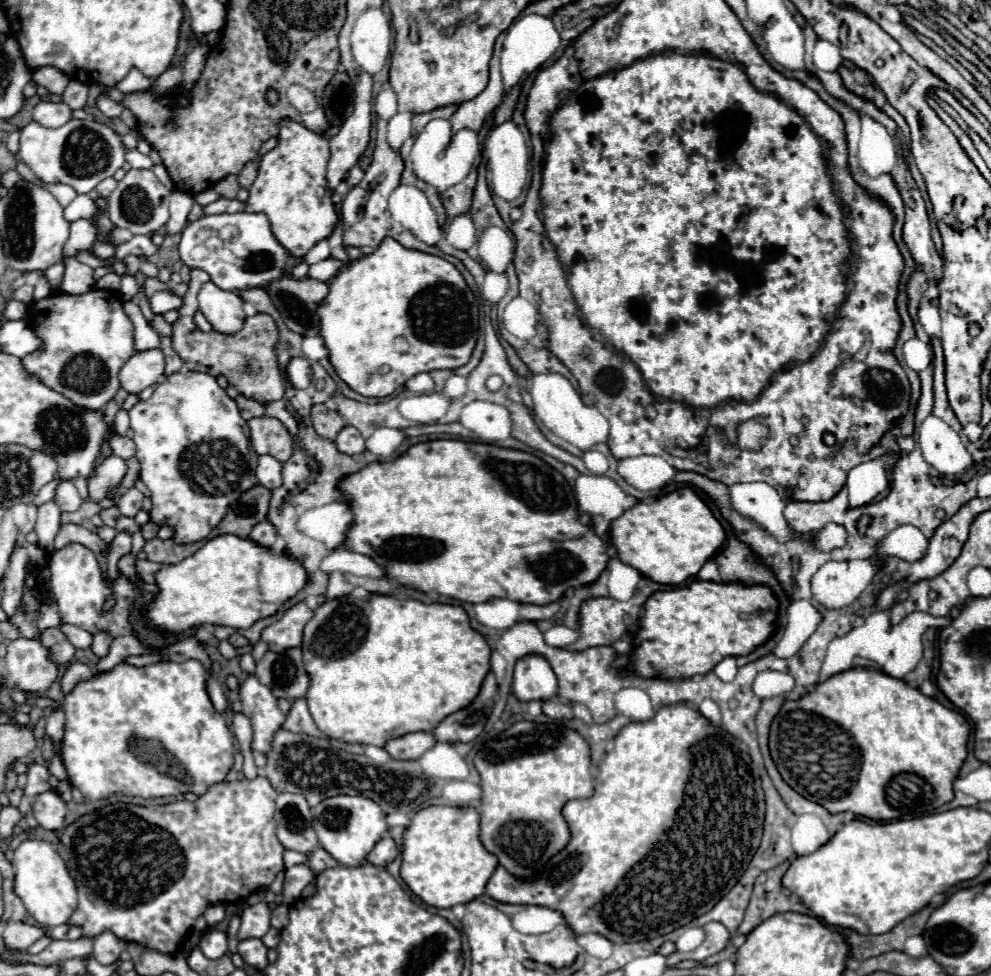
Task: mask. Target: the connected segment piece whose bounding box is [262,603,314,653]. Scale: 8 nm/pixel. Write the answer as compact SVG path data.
M296 603L290 607L282 619L272 623L262 631L262 641L268 643L270 651L282 653L284 649L300 647L304 625L312 619L312 609L306 603Z

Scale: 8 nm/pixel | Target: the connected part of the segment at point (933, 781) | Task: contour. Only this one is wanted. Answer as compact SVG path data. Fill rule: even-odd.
M854 667L854 669L832 675L826 681L818 683L814 693L808 693L798 701L786 701L782 705L780 713L776 715L772 727L770 727L770 751L772 751L772 759L778 765L778 771L780 771L782 779L794 791L798 791L802 797L806 797L814 803L820 803L830 813L852 811L856 815L862 815L862 817L868 817L868 819L874 819L874 821L892 821L892 819L910 819L910 815L914 815L914 817L928 815L928 811L934 811L934 809L938 809L944 803L950 803L954 799L952 783L958 777L958 771L960 771L960 767L962 767L962 763L968 755L970 729L972 727L962 713L958 713L954 709L948 709L948 707L940 705L936 699L930 699L930 697L922 695L916 687L908 687L902 679L888 677L886 673L880 673L876 669Z

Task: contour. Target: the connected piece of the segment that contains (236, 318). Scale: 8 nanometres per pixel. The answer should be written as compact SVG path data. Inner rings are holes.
M212 281L204 283L200 293L200 311L206 315L206 319L212 323L214 331L220 333L236 333L244 325L244 309L242 309L242 299L232 293L216 287Z

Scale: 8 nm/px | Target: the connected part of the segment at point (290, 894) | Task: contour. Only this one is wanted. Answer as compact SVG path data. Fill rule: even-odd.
M294 865L286 869L286 881L284 881L284 903L292 905L298 901L300 891L316 877L316 873L310 869L310 865Z

